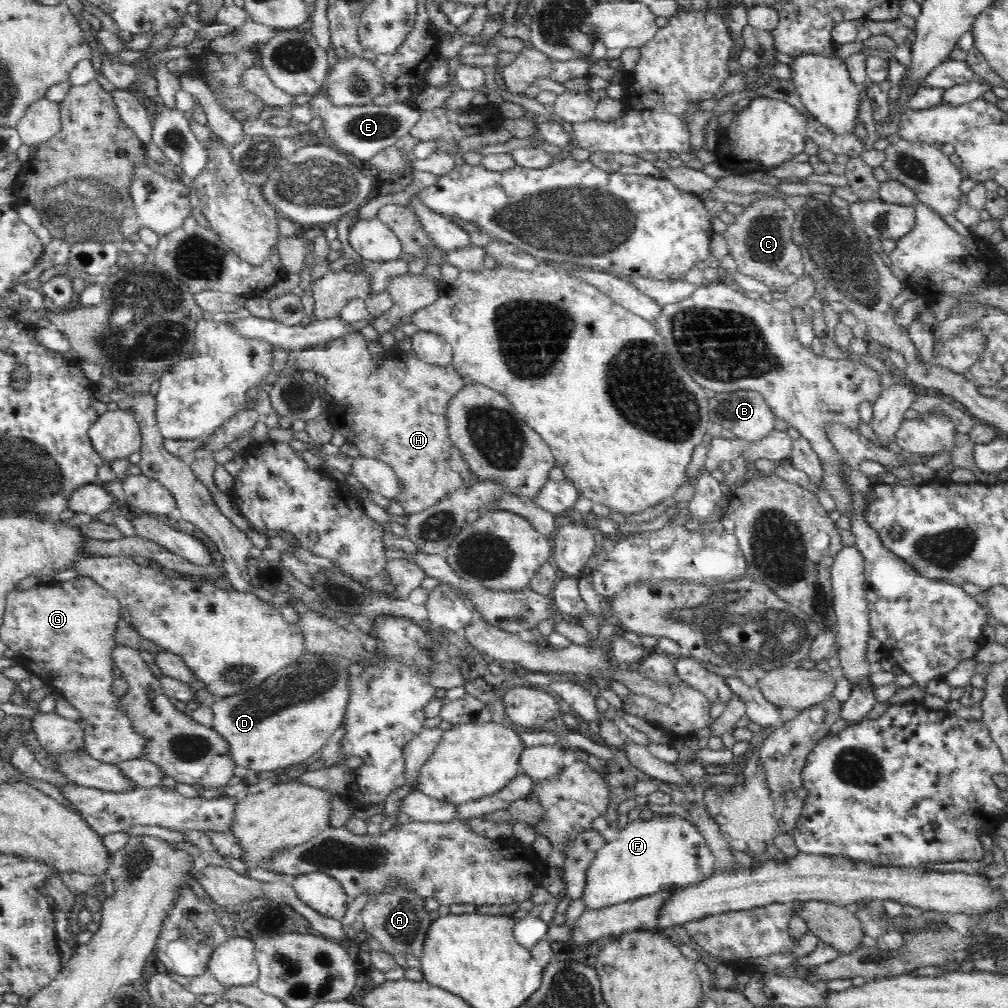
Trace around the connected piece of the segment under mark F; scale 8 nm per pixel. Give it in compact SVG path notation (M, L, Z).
M658 814L658 816L654 816L654 818L650 818L650 820L636 820L631 821L627 824L626 827L622 828L619 831L619 835L613 838L608 842L608 844L602 849L598 850L598 854L596 854L596 858L592 860L592 864L590 868L588 868L588 874L586 876L587 886L584 895L582 896L582 901L584 901L584 905L586 908L600 908L603 906L612 906L614 904L621 904L622 902L629 902L641 897L648 897L652 894L664 893L664 892L674 892L674 891L682 891L687 887L693 887L694 885L698 885L700 882L709 880L708 878L712 878L716 875L716 859L712 854L708 843L705 841L703 835L699 832L699 829L690 822L690 820L686 820L684 816L680 816L680 814L666 814L663 816L662 814Z

